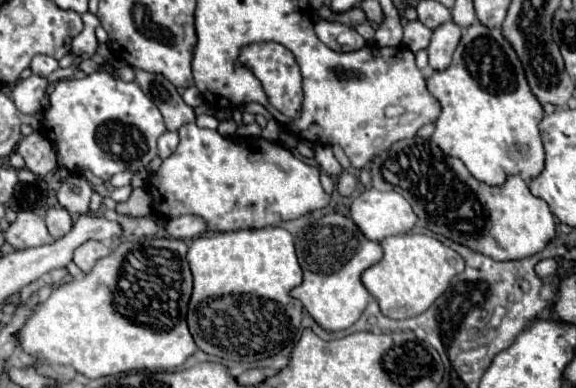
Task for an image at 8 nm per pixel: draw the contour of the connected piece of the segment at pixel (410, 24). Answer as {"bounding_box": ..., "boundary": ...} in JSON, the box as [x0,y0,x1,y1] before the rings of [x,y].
{"bounding_box":[404,20,432,52],"boundary":[[[408,20],[404,24],[404,46],[412,52],[418,52],[422,48],[428,48],[430,44],[430,36],[432,36],[432,30],[426,28],[420,20]]]}

